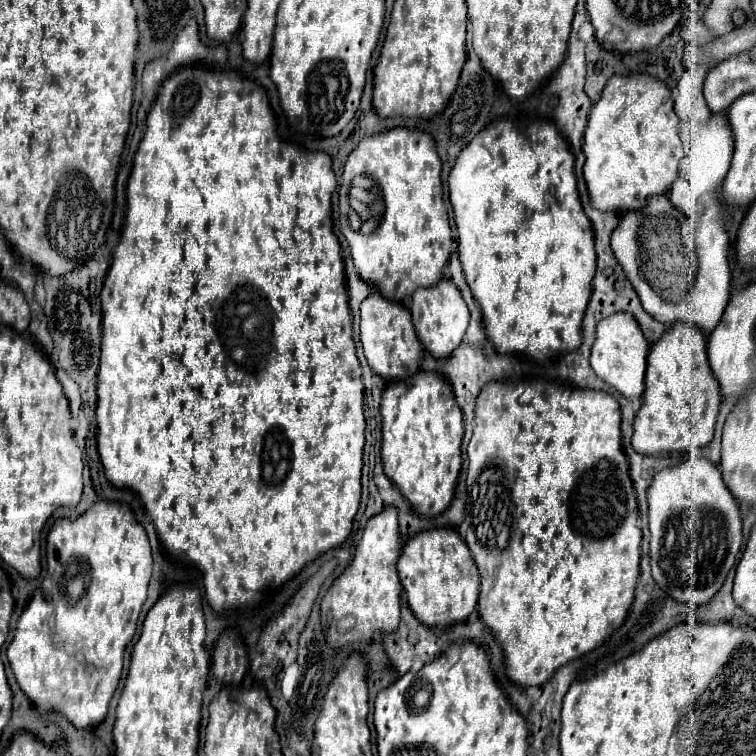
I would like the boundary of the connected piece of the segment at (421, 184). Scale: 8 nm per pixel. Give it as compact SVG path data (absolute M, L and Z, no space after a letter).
M394 127L364 137L348 155L340 185L340 231L346 237L356 271L390 301L410 297L418 287L430 287L442 279L442 269L450 257L452 231L440 181L442 163L436 145L426 131Z

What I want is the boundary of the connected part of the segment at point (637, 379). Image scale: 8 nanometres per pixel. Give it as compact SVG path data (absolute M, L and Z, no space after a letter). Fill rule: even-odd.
M616 313L608 319L602 319L596 327L596 339L590 353L590 365L594 373L604 379L608 385L618 389L624 397L640 397L644 391L644 371L646 371L648 341L632 315Z

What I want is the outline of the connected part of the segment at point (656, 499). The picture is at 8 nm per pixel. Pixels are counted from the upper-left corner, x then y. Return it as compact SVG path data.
M704 447L690 453L682 465L660 471L648 489L648 527L650 527L650 567L654 581L672 597L686 603L704 605L722 587L728 571L736 563L742 547L742 519L736 499L722 481L719 463L712 463L700 455Z

